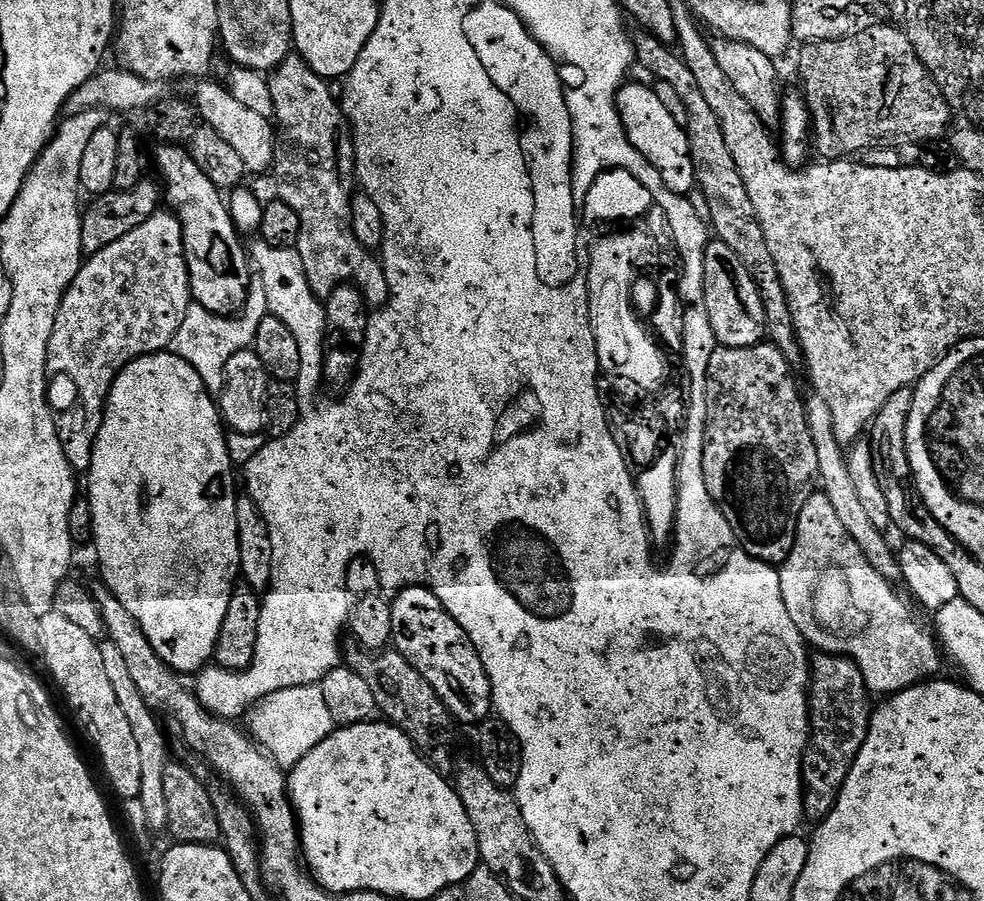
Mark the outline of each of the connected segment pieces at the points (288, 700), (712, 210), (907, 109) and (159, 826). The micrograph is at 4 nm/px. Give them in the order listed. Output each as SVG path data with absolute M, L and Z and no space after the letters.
M314 684L278 690L262 698L252 705L246 717L246 728L252 739L285 770L295 768L306 754L310 754L310 750L314 750L314 746L334 731L326 698L322 698L322 690Z
M644 30L637 33L634 36L634 56L638 64L641 64L657 81L670 82L682 98L683 106L686 106L687 121L684 130L690 142L690 158L694 162L698 192L704 195L704 204L708 207L706 216L710 221L711 231L715 239L726 242L726 246L730 246L730 250L734 250L734 254L742 258L742 266L750 270L762 294L762 302L766 310L767 339L775 348L782 350L789 364L803 365L804 351L800 348L800 340L796 336L794 318L790 314L782 278L778 274L774 254L770 254L770 246L766 246L766 238L756 217L754 202L750 202L750 194L746 194L746 182L742 182L742 174L738 174L738 166L734 166L734 157L730 155L730 146L726 146L726 134L722 134L722 122L718 122L718 114L714 114L714 106L706 102L706 97L698 87L698 81L690 71L690 66L686 66L683 56L660 41L657 36Z
M885 22L875 24L866 30L862 30L853 36L846 38L838 38L837 40L817 40L815 44L804 44L800 52L800 76L804 79L804 88L802 92L805 97L813 105L816 104L825 112L825 116L817 115L814 120L814 148L818 153L821 152L821 157L828 160L838 160L848 158L853 153L864 151L867 148L900 148L904 143L916 143L927 145L927 140L940 140L949 135L950 125L952 123L952 111L946 102L944 92L938 86L938 82L928 73L926 66L918 58L918 54L914 50L914 46L910 42L907 31L903 27L891 28L891 23Z
M111 642L101 643L100 653L106 669L106 679L118 698L118 706L122 706L122 711L126 713L126 719L130 722L130 731L134 734L138 745L138 754L142 761L142 790L139 798L146 810L147 821L153 833L158 834L160 831L163 833L168 827L164 783L165 769L170 761L168 740L164 737L163 730L160 729L159 722L161 721L157 713L153 712L150 706L146 706L146 698L138 694L138 685L130 675L126 662L122 659L122 653L118 651L118 646L114 646Z

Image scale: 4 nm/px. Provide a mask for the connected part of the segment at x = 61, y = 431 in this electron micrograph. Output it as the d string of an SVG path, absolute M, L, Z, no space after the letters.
M175 211L155 212L138 226L138 230L130 230L126 238L118 238L114 246L106 246L106 250L81 263L80 273L62 298L48 347L48 405L73 473L87 474L90 470L94 442L102 426L104 408L116 375L131 360L165 351L174 334L178 334L178 326L182 326L182 318L186 318L191 303L192 291L184 257L184 227Z

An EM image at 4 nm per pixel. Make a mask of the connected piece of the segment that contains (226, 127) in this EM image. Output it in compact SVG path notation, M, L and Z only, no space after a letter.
M208 82L197 83L200 85L196 88L196 96L194 95L199 119L207 127L218 130L218 134L222 134L222 138L226 138L226 142L230 142L230 146L234 146L238 154L242 154L245 169L249 173L264 172L267 168L269 171L278 151L278 136L274 131L273 121L262 118L262 114L252 113L247 106L242 106L242 102L238 102L238 98L234 98L234 94L223 83L204 83Z

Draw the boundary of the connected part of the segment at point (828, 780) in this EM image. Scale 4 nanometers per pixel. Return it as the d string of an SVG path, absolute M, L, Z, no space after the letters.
M816 654L810 660L810 697L808 714L810 717L810 735L808 749L804 751L804 814L809 821L819 822L828 817L840 797L842 786L862 750L868 737L868 728L872 725L874 704L871 704L870 693L862 678L862 670L855 662L844 656Z

